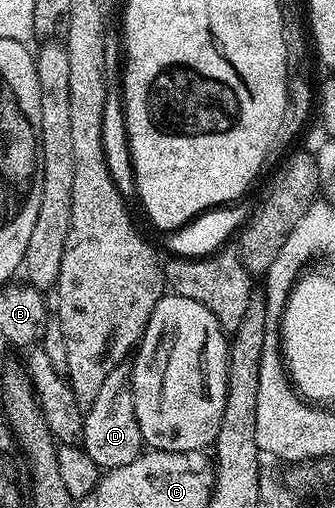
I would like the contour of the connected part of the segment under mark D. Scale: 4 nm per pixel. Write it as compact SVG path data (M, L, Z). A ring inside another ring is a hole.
M127 367L116 368L110 378L106 378L102 390L98 390L98 398L87 405L82 447L86 455L94 458L101 470L126 466L140 456L145 442L140 433L138 418L134 414L132 385Z

